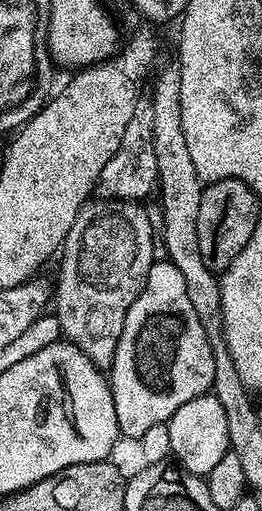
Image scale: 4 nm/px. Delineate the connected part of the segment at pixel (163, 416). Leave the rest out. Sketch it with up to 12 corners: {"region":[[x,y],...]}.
{"region":[[154,261],[107,368],[139,441],[206,394],[213,346],[183,273]]}

